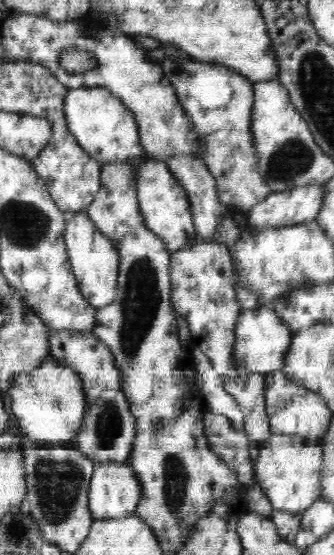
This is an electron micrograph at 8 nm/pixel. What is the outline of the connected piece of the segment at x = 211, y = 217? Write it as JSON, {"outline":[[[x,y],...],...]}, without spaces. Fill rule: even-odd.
{"outline":[[[178,155],[178,157],[168,157],[164,162],[172,173],[176,182],[185,189],[188,195],[188,202],[193,214],[193,224],[197,233],[198,241],[211,241],[221,219],[231,210],[222,206],[216,195],[216,183],[214,177],[208,172],[207,166],[201,161],[189,155]]]}

